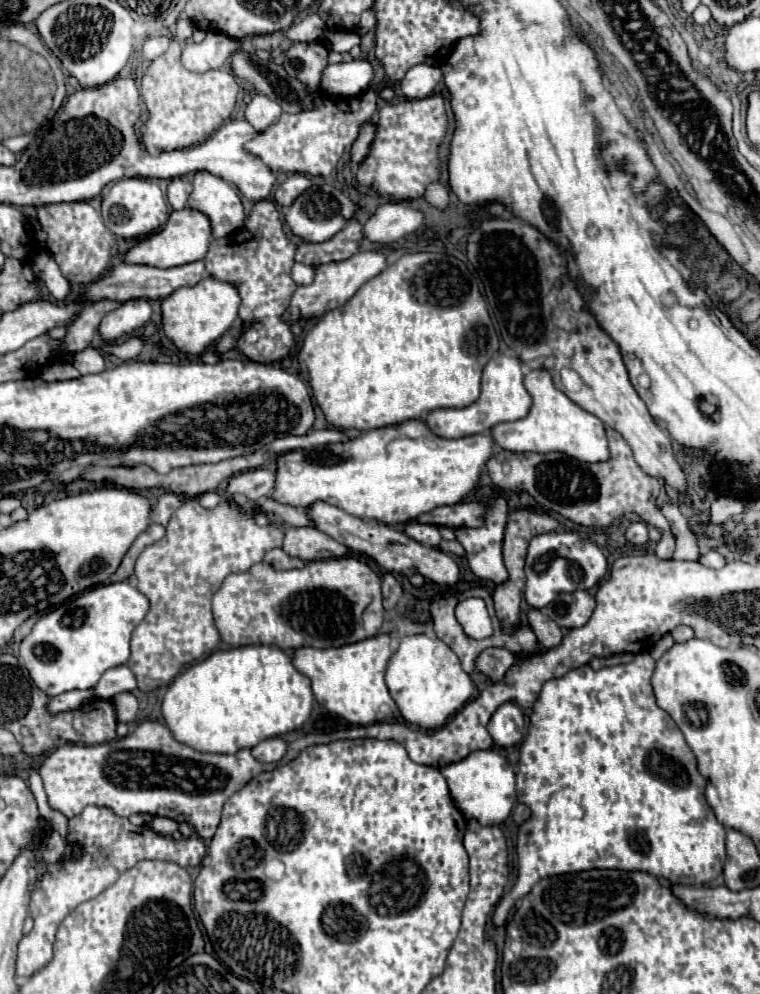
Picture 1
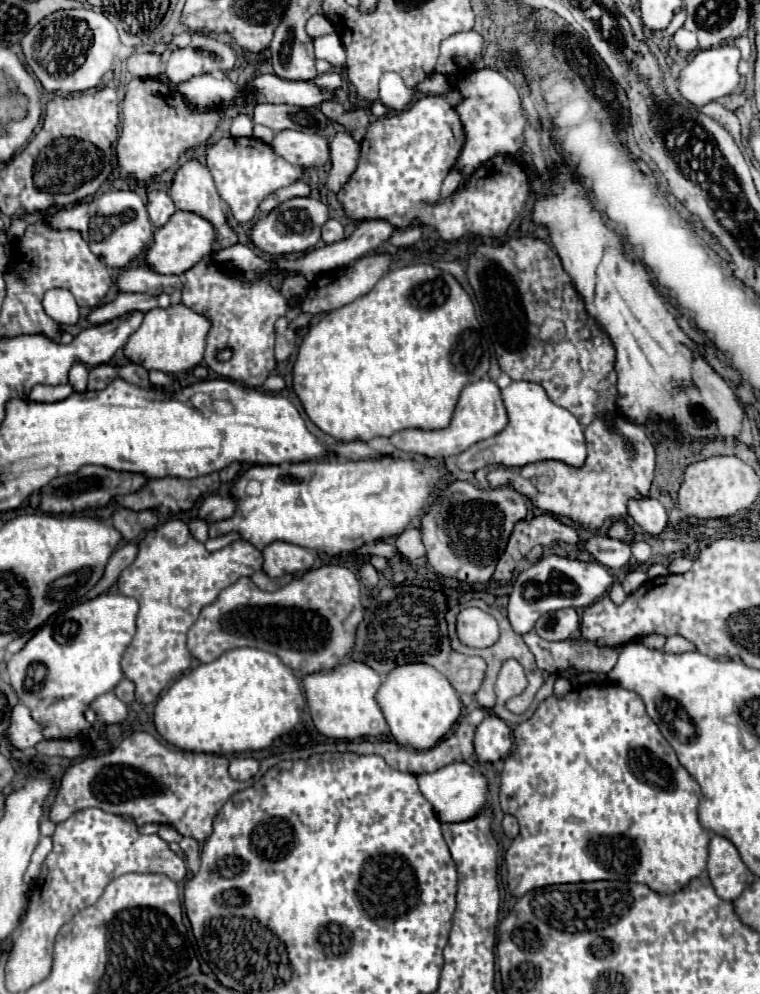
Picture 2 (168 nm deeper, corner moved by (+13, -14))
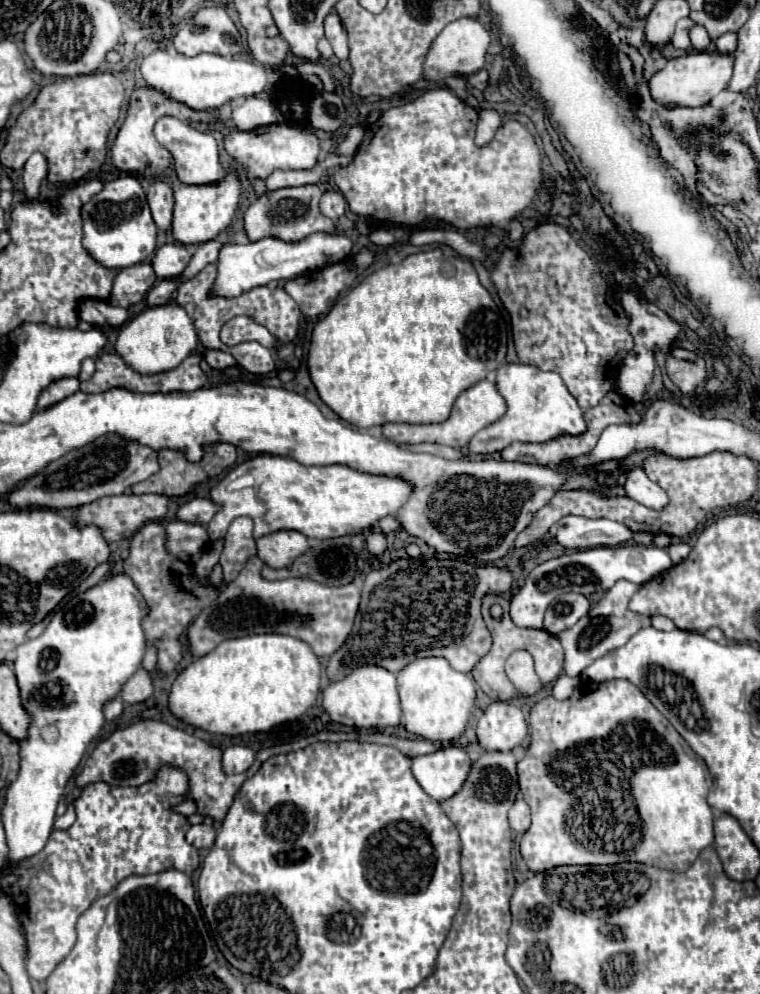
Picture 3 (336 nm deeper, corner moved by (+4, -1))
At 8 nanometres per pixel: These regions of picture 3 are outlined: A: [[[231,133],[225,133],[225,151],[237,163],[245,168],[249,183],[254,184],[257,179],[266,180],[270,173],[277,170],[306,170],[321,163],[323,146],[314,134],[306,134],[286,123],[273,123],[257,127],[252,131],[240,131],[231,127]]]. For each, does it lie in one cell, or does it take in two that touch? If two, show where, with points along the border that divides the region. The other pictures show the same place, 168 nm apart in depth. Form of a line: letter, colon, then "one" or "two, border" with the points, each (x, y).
A: one

